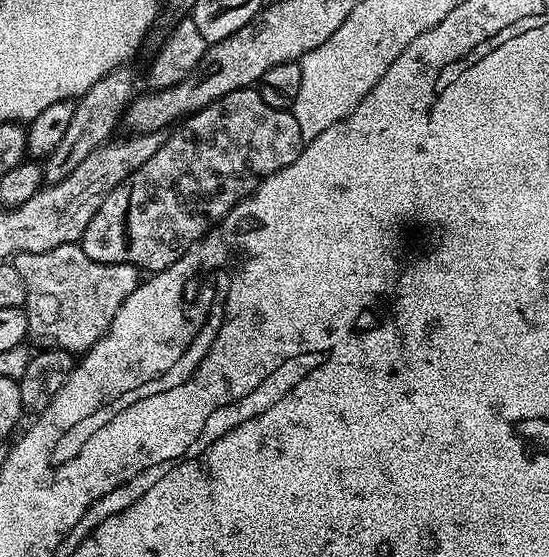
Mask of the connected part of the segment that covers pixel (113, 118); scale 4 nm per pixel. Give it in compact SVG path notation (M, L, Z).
M127 65L114 68L109 74L102 76L102 80L98 80L98 84L94 84L94 88L90 88L75 99L74 117L71 118L70 125L63 134L58 148L54 148L54 152L50 152L47 158L43 159L45 183L64 180L74 168L78 167L78 164L82 163L86 156L116 134L114 133L116 126L118 130L124 113L128 111L128 106L137 93L136 82L132 79L132 74L128 69Z

